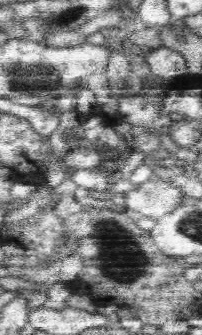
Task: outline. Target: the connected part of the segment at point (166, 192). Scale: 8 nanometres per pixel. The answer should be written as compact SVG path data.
M154 174L149 181L124 194L129 214L156 220L175 210L181 203L181 190Z

